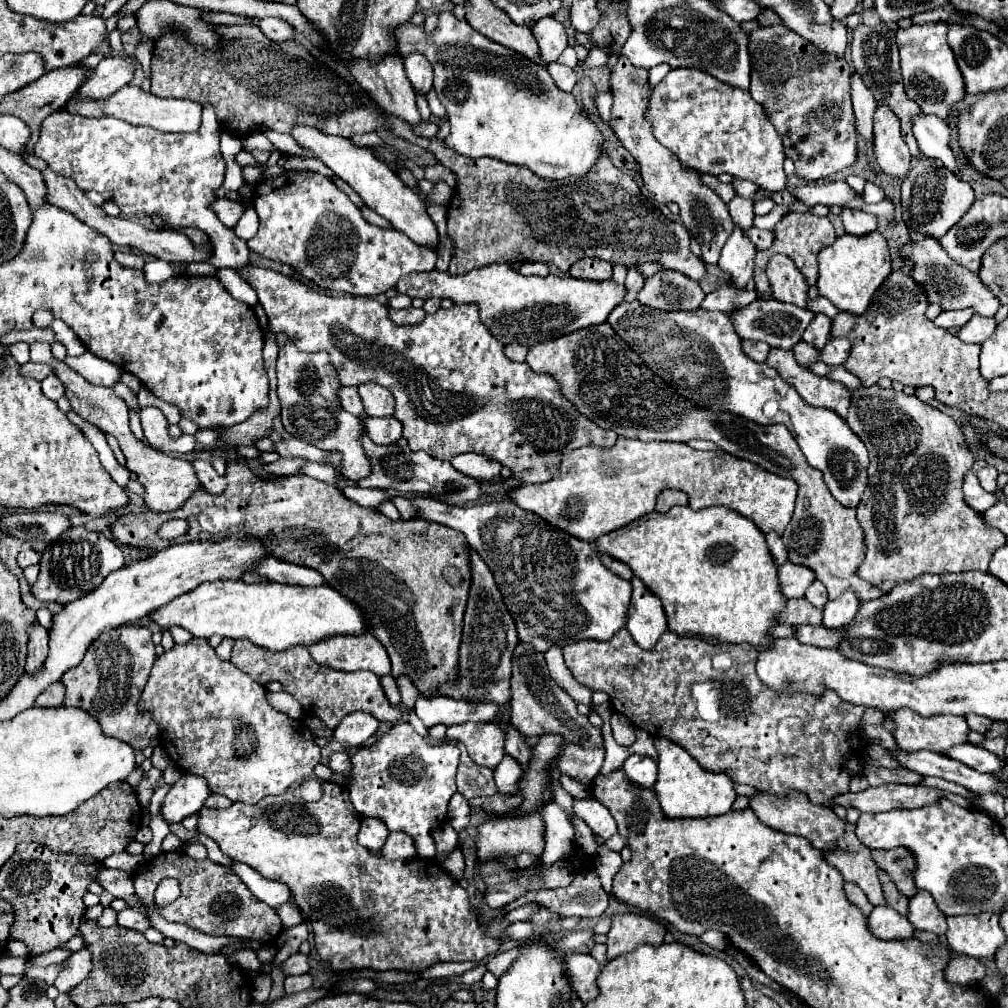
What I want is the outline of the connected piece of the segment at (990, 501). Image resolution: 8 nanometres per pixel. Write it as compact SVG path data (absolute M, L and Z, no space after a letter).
M967 474L965 482L963 482L963 494L965 494L967 504L969 504L973 510L981 512L981 514L983 514L985 510L989 510L991 506L995 506L995 504L1001 500L999 494L991 494L991 492L983 490L975 474Z

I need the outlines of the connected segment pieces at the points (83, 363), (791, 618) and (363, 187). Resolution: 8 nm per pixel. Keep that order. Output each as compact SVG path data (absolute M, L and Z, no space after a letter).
M85 352L81 356L67 356L65 364L77 372L79 376L83 376L87 382L91 384L99 384L99 386L113 386L115 382L121 380L121 368L115 366L113 362L107 362L103 358L97 358L91 352Z
M789 600L783 614L779 614L779 624L791 624L791 626L799 626L799 624L821 624L821 616L823 610L821 608L809 608L807 610L807 600Z
M295 126L291 130L291 136L295 138L295 142L301 148L315 154L315 158L319 162L323 162L341 180L345 180L361 196L361 200L365 202L367 208L375 210L379 216L389 220L397 230L403 230L419 246L427 246L435 252L439 250L439 244L441 244L439 232L437 232L435 222L427 214L427 206L421 200L421 196L413 188L409 188L407 184L403 184L403 180L393 170L389 170L389 166L385 162L377 160L369 148L357 146L349 138L343 138L343 136L323 134L311 126Z

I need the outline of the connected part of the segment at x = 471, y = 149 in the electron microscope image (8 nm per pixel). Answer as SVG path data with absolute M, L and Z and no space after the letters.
M451 12L439 14L439 30L433 36L427 36L421 26L413 26L409 22L395 26L393 36L397 54L401 54L401 50L421 50L431 62L435 70L435 92L445 106L447 120L451 124L451 134L444 142L459 154L471 158L491 156L507 164L525 166L549 182L569 176L583 176L595 168L601 152L605 150L605 136L589 118L589 112L577 104L575 96L557 88L545 66L539 66L525 56L485 38L475 32L467 20L457 20Z

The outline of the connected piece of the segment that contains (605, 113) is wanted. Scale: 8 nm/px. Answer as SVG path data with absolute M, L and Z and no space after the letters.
M605 90L605 92L599 92L597 96L595 96L595 100L597 100L597 108L599 108L599 114L601 114L601 118L605 120L605 122L609 122L609 110L611 110L611 94Z

